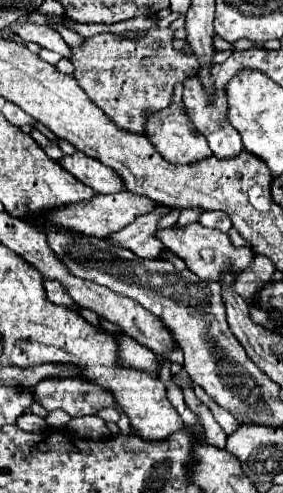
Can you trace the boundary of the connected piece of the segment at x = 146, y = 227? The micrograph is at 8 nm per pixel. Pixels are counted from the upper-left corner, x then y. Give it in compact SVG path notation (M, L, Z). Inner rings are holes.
M161 205L161 209L153 209L153 213L145 213L145 217L137 217L137 221L133 221L133 225L127 225L125 229L107 237L105 241L113 243L117 247L129 249L137 257L155 259L155 257L159 257L163 245L161 245L161 241L155 239L153 233L157 231L157 223L163 215L165 215L165 205Z

